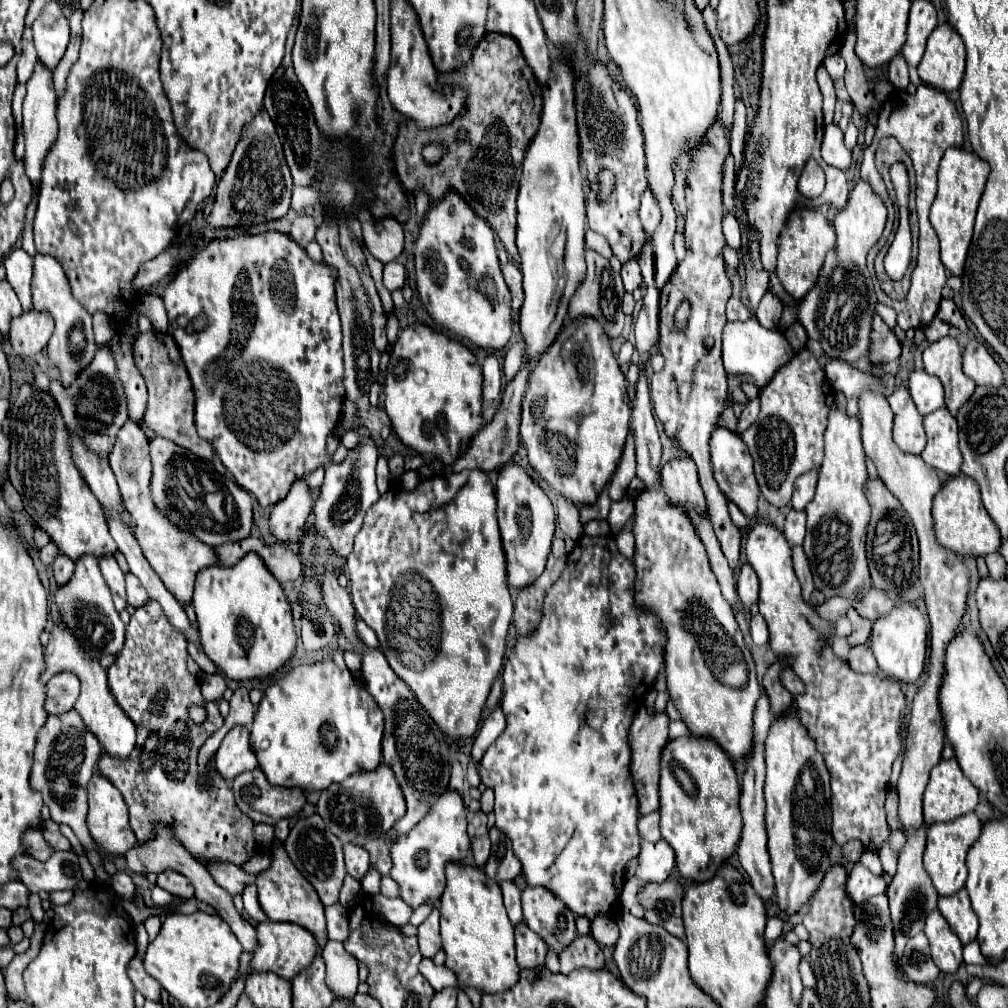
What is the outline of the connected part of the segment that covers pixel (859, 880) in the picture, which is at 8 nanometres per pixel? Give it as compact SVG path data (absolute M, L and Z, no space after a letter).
M854 864L854 868L850 870L850 882L846 888L854 904L860 904L876 894L884 894L888 884L884 876L876 876L870 870L866 870L862 864Z

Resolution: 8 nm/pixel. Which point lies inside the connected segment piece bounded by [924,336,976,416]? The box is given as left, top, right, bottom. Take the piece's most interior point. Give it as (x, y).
(943, 358)

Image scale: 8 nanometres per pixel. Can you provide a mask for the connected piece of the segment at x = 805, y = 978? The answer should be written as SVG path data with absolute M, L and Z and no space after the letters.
M805 957L800 962L799 972L804 987L812 988L816 992L816 978L810 963Z

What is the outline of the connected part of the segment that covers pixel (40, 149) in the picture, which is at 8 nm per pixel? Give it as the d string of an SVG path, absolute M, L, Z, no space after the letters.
M40 60L34 66L34 72L28 80L28 92L24 98L24 130L26 130L26 174L30 176L32 184L40 182L40 172L42 172L42 164L44 164L44 156L50 150L56 132L58 132L58 124L56 124L56 90L52 84L52 70L46 68Z

